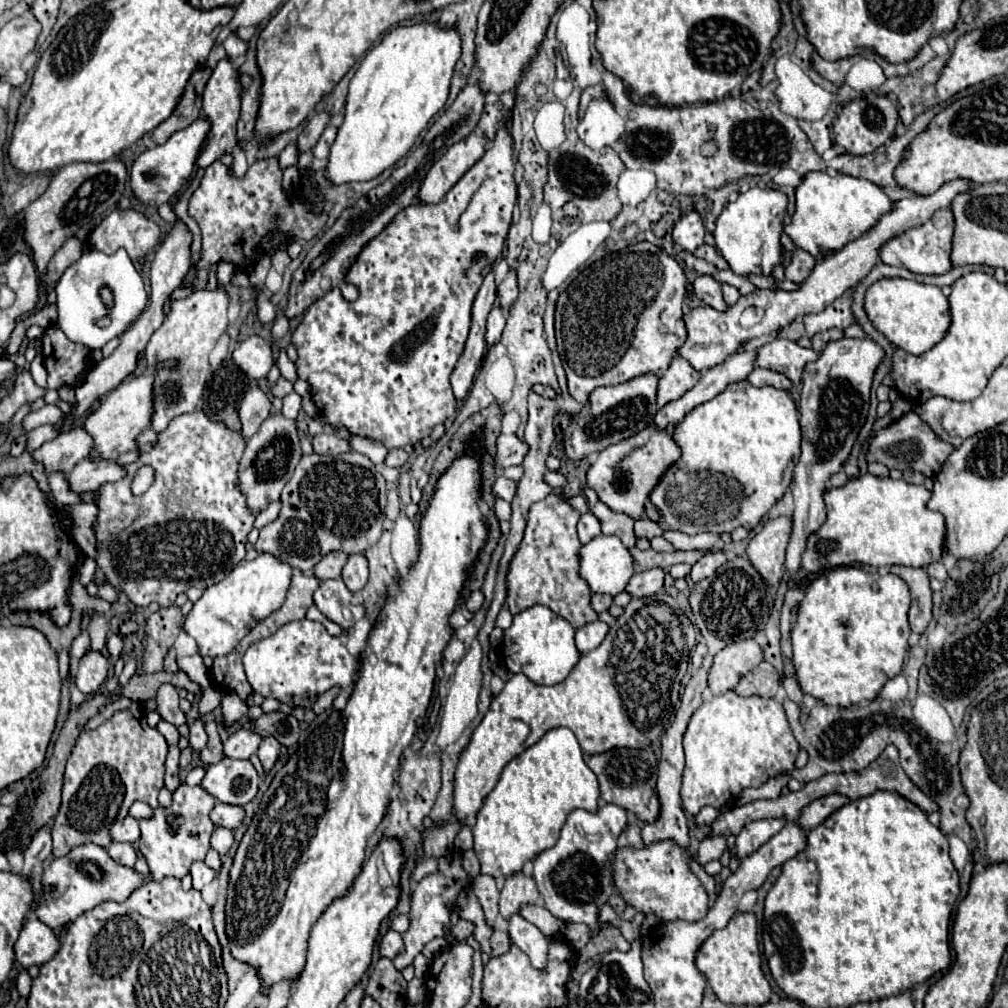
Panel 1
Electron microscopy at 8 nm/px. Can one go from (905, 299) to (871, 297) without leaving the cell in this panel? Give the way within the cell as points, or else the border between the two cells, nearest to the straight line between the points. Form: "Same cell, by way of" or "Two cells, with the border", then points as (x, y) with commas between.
Same cell, by way of (879, 293)

